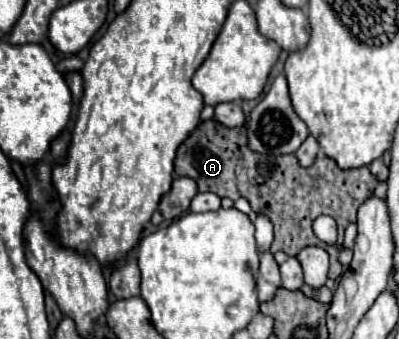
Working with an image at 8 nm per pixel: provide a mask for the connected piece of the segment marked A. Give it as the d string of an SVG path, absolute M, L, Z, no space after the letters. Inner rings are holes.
M216 119L202 121L178 147L174 159L174 173L196 181L198 191L212 191L218 197L238 197L248 199L256 213L268 215L274 223L274 241L270 251L284 251L288 255L298 255L308 245L318 245L330 255L330 279L342 275L342 265L338 261L338 249L316 239L312 231L312 221L318 215L330 215L338 223L338 245L342 245L344 229L356 221L356 209L368 195L374 193L378 179L368 167L340 169L334 159L320 155L312 167L298 165L294 155L264 155L248 147L246 127L226 127Z

